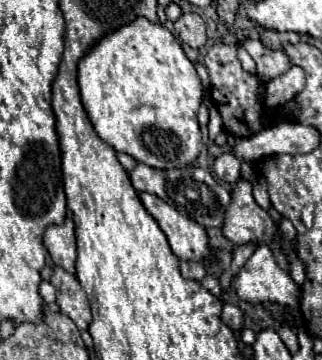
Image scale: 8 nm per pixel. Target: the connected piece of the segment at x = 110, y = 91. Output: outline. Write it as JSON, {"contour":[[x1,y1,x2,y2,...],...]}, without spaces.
{"contour":[[136,17,136,21,130,21,128,25,108,33,108,37,96,41,96,45,92,45,92,49,78,63,78,85,82,105,96,133,116,151,128,153,136,161,156,169,186,167,198,157,202,149,202,135,196,113,204,87,180,43,164,25,152,23,146,17]]}

